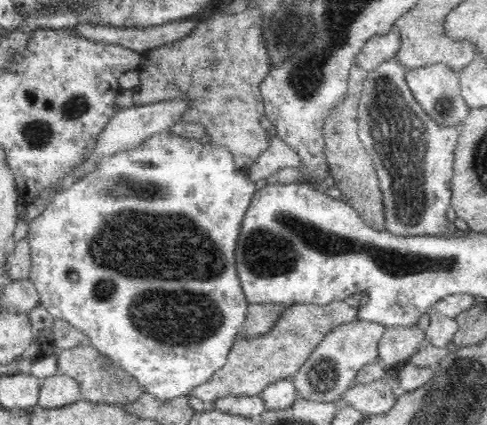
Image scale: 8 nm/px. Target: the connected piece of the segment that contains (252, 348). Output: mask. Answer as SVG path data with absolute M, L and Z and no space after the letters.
M345 301L325 305L296 303L286 309L274 328L264 336L254 340L236 340L228 352L226 364L206 384L194 388L192 395L205 403L213 403L226 396L261 394L270 384L293 377L333 328L354 322L358 317L358 307L349 306Z

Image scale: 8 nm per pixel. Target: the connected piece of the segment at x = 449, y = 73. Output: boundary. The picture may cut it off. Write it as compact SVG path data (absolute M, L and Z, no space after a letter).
M430 64L406 70L407 85L424 112L441 126L462 126L471 109L461 95L459 75L445 64Z

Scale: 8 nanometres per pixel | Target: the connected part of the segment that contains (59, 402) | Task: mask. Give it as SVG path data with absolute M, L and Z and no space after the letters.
M58 373L42 380L37 406L60 408L82 399L78 383L73 378Z

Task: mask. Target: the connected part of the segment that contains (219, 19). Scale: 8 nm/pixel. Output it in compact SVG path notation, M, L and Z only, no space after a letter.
M248 7L238 14L221 10L199 18L189 35L141 53L137 69L140 84L133 89L133 104L142 106L187 96L189 105L181 120L201 124L210 136L207 144L227 148L238 170L250 166L270 141L260 122L265 116L261 84L271 68L261 32L259 8Z

